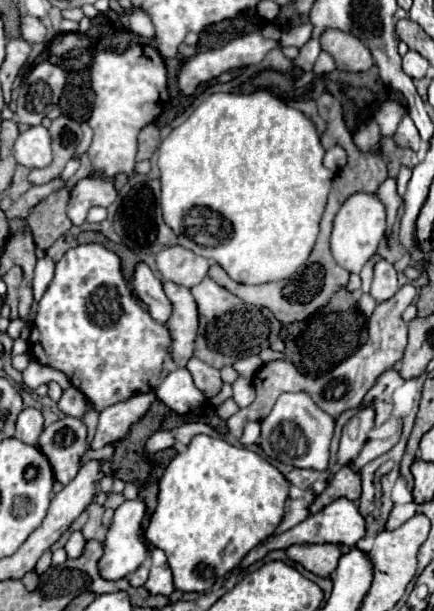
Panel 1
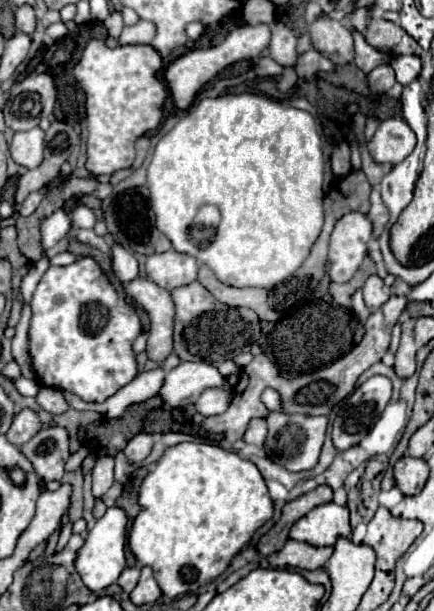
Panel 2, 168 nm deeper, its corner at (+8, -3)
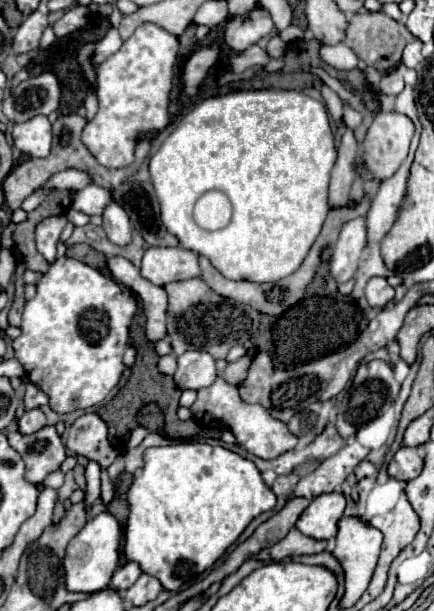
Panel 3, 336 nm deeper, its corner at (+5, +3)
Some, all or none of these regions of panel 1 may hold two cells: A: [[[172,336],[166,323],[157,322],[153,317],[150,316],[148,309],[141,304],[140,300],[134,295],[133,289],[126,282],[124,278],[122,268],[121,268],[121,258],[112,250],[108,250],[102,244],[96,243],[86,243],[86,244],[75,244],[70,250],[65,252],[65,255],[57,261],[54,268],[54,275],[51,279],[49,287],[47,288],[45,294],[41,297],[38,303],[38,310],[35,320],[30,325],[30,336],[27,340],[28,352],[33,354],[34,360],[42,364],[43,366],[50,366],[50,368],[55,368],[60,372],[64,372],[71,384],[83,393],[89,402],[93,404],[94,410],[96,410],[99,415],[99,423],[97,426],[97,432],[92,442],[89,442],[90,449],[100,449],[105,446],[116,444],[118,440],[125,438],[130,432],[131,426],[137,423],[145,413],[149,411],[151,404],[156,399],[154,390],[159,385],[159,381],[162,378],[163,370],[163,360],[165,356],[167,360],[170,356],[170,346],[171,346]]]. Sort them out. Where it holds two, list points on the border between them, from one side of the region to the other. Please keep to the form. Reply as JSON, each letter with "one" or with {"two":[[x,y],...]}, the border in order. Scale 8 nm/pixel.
{"A":{"two":[[152,392],[137,393],[117,403],[108,405],[99,412]]}}

